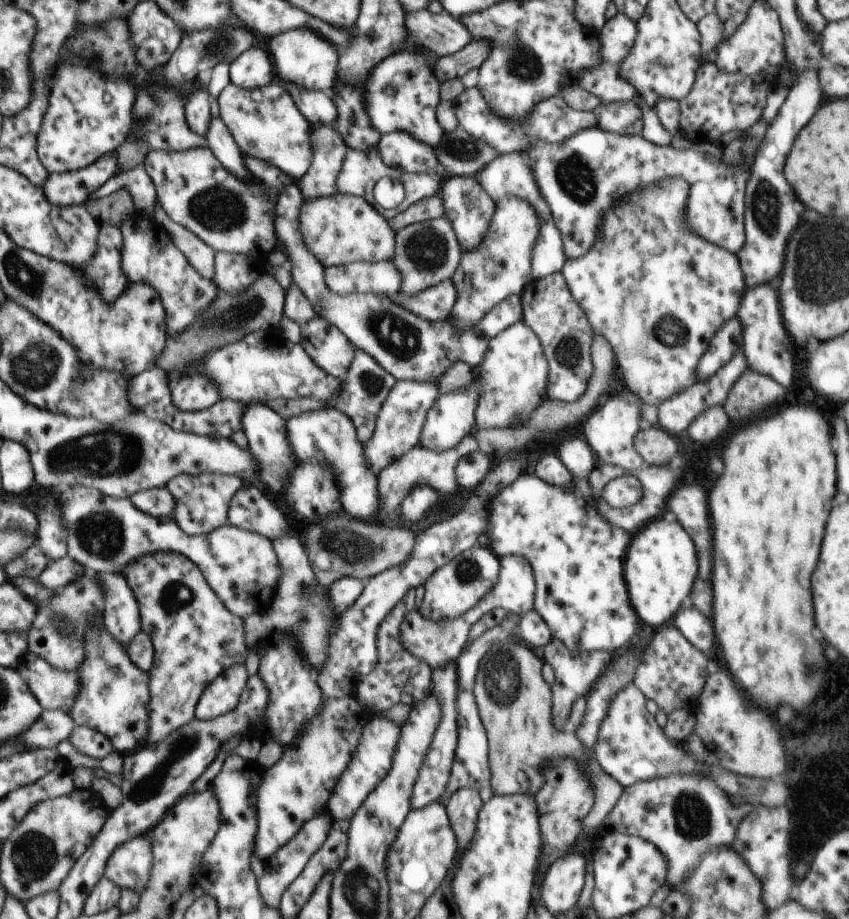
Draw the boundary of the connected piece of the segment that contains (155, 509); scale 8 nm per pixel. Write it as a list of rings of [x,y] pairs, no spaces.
[[[166,487],[138,491],[128,499],[140,510],[145,511],[146,514],[154,515],[156,518],[172,517],[177,508],[174,494]]]

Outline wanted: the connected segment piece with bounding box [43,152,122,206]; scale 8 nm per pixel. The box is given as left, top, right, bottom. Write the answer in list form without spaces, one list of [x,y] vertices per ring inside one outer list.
[[[116,152],[105,154],[98,161],[93,162],[84,169],[68,171],[65,173],[50,173],[48,180],[43,186],[47,199],[54,205],[70,206],[84,205],[90,198],[90,194],[100,188],[111,176],[120,174],[122,170],[116,161]]]

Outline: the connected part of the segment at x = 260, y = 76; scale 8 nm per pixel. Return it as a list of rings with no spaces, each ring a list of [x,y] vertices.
[[[256,44],[244,51],[229,66],[229,77],[235,85],[257,89],[277,80],[276,66],[265,45]]]

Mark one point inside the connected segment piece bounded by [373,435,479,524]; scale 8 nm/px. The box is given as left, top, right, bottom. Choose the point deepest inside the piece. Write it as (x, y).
(420, 466)

